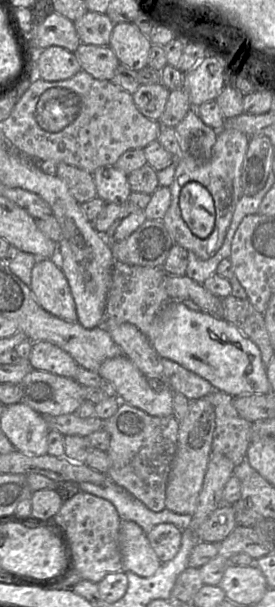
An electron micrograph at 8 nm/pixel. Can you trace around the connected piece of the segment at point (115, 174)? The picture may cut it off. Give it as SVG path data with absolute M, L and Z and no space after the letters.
M114 166L97 168L93 175L97 197L106 203L123 205L128 202L131 194L128 176Z

